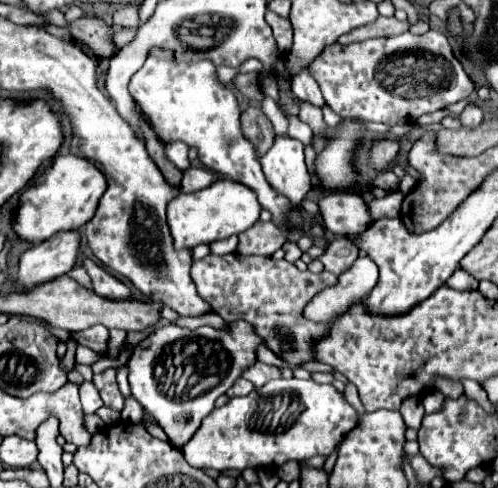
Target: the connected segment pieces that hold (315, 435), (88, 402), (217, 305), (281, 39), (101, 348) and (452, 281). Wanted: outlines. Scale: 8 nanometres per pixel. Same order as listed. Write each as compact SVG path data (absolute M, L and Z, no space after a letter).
M279 378L279 380L271 380L269 384L265 384L263 388L255 388L253 392L249 392L247 396L243 398L231 398L225 406L221 408L215 408L205 420L203 424L199 426L197 434L193 434L193 438L183 446L183 454L185 454L185 460L195 466L195 468L215 468L215 470L239 470L243 472L245 468L281 468L285 462L289 460L295 460L295 462L303 462L307 458L313 458L313 456L329 456L339 444L341 440L345 438L347 432L351 432L355 426L357 426L357 420L359 420L359 414L357 410L347 402L345 394L339 392L335 386L331 384L317 384L313 380L297 380L297 378L291 378L291 380L285 380L285 378Z
M83 382L79 392L81 392L81 404L83 404L85 414L93 414L97 408L103 406L103 400L93 382Z
M205 256L203 260L193 262L191 278L197 286L199 296L209 302L211 310L217 312L225 322L245 320L257 324L257 334L265 340L277 356L287 360L293 368L307 360L313 360L309 344L319 340L329 324L315 324L301 316L303 306L325 286L337 280L331 272L313 274L309 270L301 272L287 260L275 260L265 256Z
M267 10L267 22L271 26L277 46L282 52L287 52L292 46L293 30L289 18L283 18L271 10Z
M97 324L80 332L71 332L71 339L78 344L85 345L97 352L107 352L107 340L109 340L109 330L105 326Z
M461 268L447 280L447 286L453 288L453 290L477 290L477 284L479 282Z

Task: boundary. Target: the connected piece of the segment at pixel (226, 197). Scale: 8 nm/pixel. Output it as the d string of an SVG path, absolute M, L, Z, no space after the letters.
M219 178L211 186L191 192L191 194L177 194L167 204L167 224L173 236L173 246L177 250L195 248L199 244L211 244L215 240L229 238L233 234L241 234L255 224L259 218L261 204L251 188L233 182L229 178Z

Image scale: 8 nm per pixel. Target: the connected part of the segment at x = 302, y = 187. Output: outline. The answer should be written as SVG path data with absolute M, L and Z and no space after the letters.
M285 134L275 136L275 144L261 156L265 178L281 196L301 204L305 194L311 190L311 176L305 166L303 144Z

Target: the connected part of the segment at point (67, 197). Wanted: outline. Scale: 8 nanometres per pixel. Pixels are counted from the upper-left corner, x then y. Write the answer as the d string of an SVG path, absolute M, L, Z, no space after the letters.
M73 154L55 156L53 162L33 180L33 184L29 184L21 192L19 206L13 218L13 230L23 242L33 246L45 242L57 232L79 230L93 218L97 202L103 196L105 188L105 176L89 160Z

